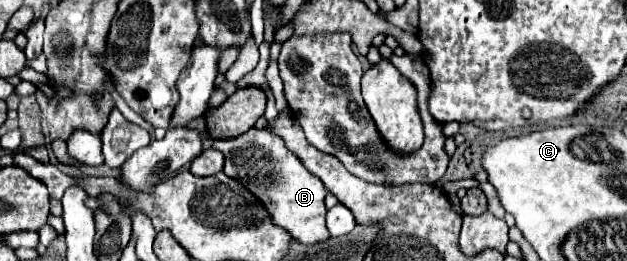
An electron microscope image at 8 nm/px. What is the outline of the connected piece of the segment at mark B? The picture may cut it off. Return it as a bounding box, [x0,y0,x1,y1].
[213,129,329,245]

